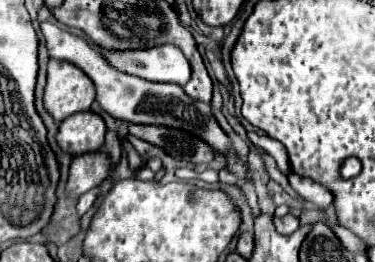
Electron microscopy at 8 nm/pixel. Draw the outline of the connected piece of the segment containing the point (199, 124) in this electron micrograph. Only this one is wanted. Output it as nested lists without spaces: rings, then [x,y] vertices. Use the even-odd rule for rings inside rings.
[[[44,25],[44,37],[46,37],[46,49],[48,49],[50,57],[74,63],[92,79],[92,83],[96,85],[96,101],[108,115],[128,121],[128,123],[180,127],[192,135],[204,137],[204,141],[212,143],[212,147],[216,147],[218,153],[222,153],[230,145],[230,141],[224,133],[218,139],[212,139],[212,137],[216,137],[216,135],[212,135],[212,125],[218,125],[218,123],[210,113],[210,105],[192,101],[184,93],[184,89],[174,89],[172,83],[154,83],[154,81],[146,81],[146,79],[122,73],[122,71],[114,69],[100,53],[96,53],[84,37],[62,31],[56,25]]]

